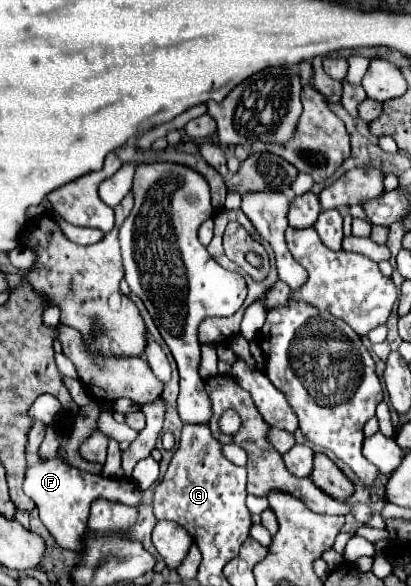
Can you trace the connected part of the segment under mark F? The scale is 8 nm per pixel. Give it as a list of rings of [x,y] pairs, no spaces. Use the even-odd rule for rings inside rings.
[[[36,459],[24,479],[24,493],[36,503],[36,509],[40,513],[40,521],[44,527],[50,531],[54,541],[62,549],[70,549],[76,553],[84,551],[84,539],[88,531],[88,515],[90,515],[90,505],[96,499],[106,499],[106,501],[116,501],[134,509],[140,509],[142,505],[142,495],[136,483],[128,477],[102,477],[102,475],[92,475],[86,471],[78,471],[76,467],[70,467],[62,459]]]

